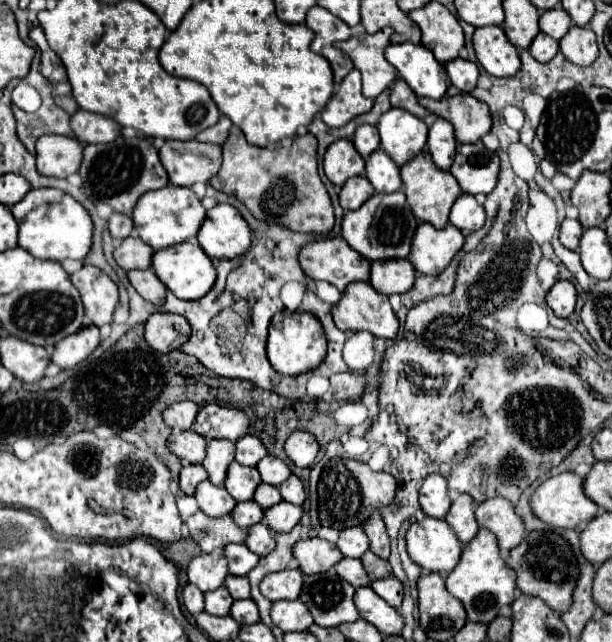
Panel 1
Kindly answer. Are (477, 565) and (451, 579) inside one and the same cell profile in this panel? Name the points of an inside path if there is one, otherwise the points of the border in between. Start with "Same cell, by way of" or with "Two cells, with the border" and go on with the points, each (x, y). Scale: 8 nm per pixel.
Same cell, by way of (465, 575)

